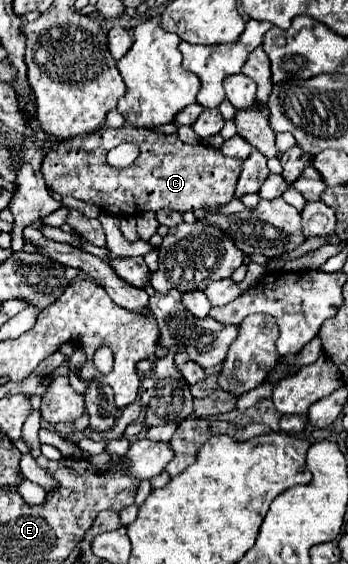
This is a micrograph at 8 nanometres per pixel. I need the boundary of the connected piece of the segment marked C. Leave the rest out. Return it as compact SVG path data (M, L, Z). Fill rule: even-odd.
M139 127L97 129L87 135L59 141L43 159L43 177L51 191L71 195L79 201L99 205L111 215L133 215L137 211L195 211L203 205L219 207L233 199L233 191L241 173L241 161L225 157L219 149L197 143L187 145L177 135L157 135ZM119 143L135 143L139 157L125 169L111 167L105 157L109 147Z

